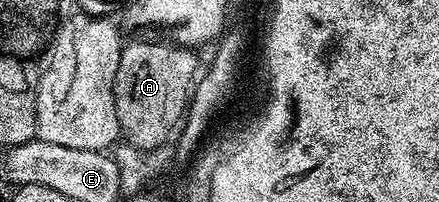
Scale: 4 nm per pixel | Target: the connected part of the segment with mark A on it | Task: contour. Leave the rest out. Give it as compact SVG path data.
M137 46L133 54L126 53L121 59L123 76L113 83L115 108L121 133L135 149L146 151L159 148L168 143L182 125L186 102L191 94L189 65L193 58L188 49L172 49L168 50L165 46Z

